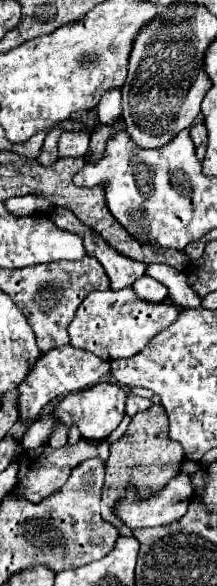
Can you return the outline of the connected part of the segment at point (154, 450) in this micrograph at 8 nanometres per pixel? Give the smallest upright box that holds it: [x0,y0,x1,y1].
[101,404,185,538]

